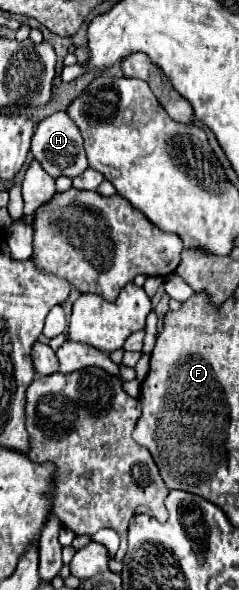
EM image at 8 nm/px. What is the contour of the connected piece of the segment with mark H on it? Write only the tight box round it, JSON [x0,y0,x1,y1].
[30,111,88,177]

